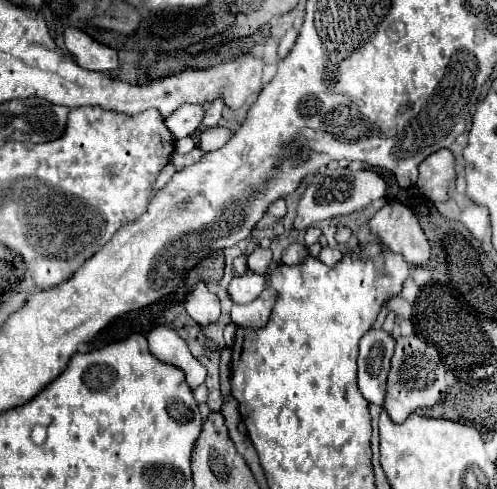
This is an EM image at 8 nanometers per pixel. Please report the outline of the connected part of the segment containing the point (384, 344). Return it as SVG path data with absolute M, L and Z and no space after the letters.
M371 329L363 335L359 343L357 359L357 385L361 395L373 403L383 405L385 401L385 383L389 373L389 361L393 357L395 339L383 329Z

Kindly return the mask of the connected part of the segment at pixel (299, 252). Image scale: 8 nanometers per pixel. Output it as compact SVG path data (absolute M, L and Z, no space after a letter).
M291 243L291 245L285 249L285 253L283 253L283 257L281 257L281 263L283 263L283 265L297 265L297 263L301 263L307 255L309 255L309 253L306 247L303 247L300 243Z

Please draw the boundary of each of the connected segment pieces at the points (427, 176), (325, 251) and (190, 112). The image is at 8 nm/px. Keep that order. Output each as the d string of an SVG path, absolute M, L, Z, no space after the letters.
M449 149L431 153L419 165L419 179L416 187L427 201L444 202L448 199L448 189L457 177L457 161Z
M323 247L321 253L319 253L319 259L325 263L325 265L337 265L341 261L343 253L335 247Z
M183 105L169 119L165 119L165 125L175 139L189 137L201 125L203 111L205 109L201 105Z

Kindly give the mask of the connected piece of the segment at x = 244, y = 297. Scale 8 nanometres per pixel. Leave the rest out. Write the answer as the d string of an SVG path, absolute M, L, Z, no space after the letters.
M247 271L239 277L233 277L233 281L227 287L227 293L233 303L251 303L253 299L259 297L263 289L265 289L265 277Z

